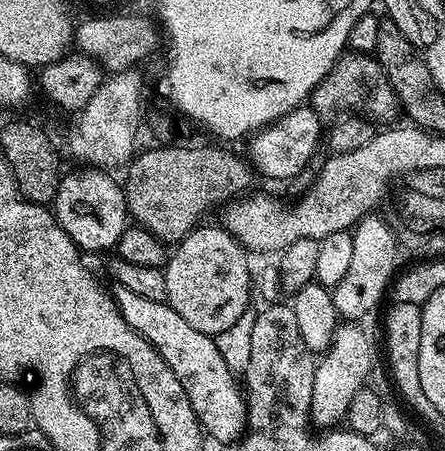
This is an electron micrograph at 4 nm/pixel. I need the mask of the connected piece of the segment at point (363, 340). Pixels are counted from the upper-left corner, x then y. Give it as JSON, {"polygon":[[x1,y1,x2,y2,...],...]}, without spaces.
{"polygon":[[338,325,333,333,333,343,320,355,321,362,319,358,313,367,309,420,314,427,336,427,344,419,355,392,359,392,366,385,368,378,365,377,373,370,373,342,357,326,360,325]]}

